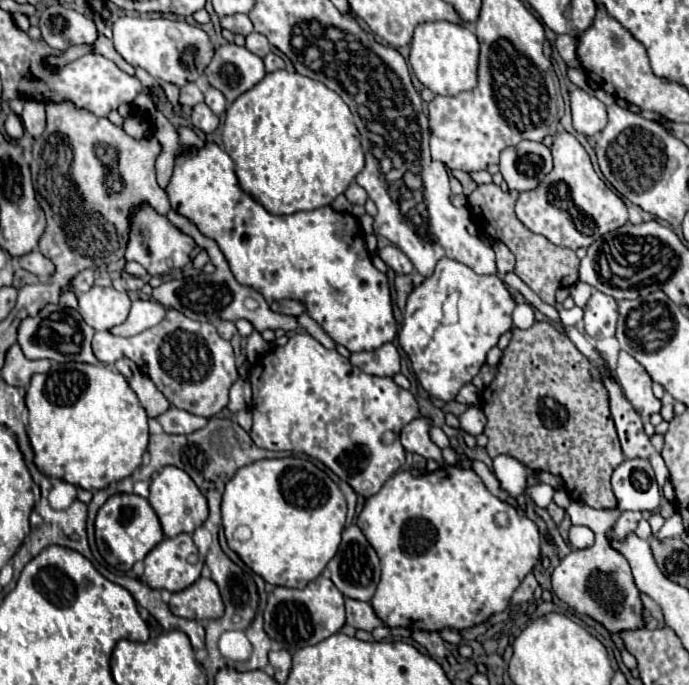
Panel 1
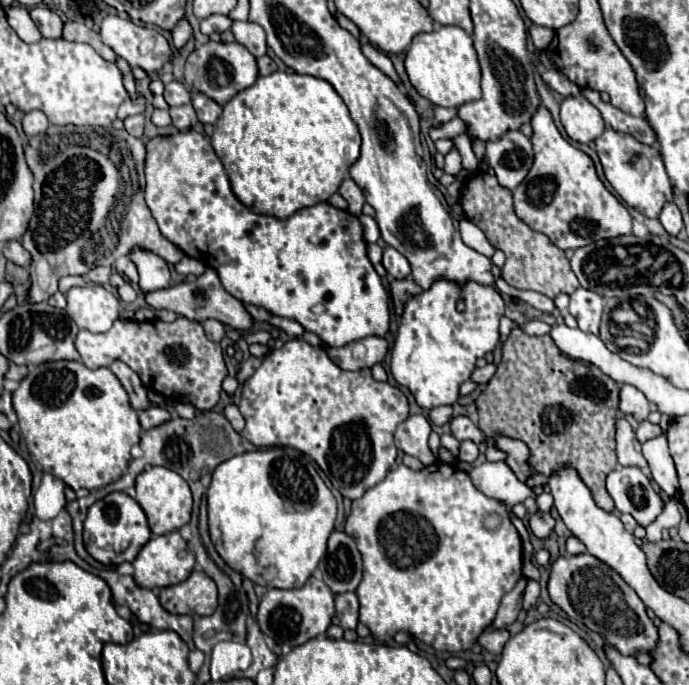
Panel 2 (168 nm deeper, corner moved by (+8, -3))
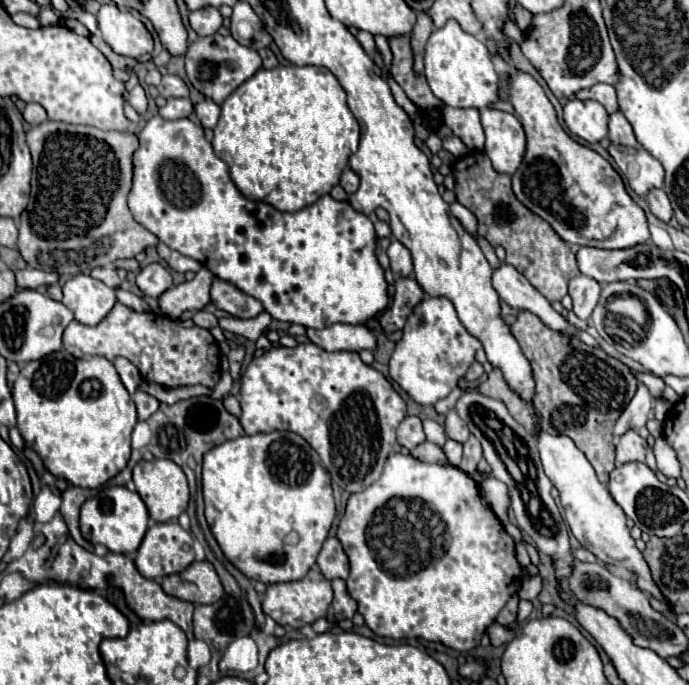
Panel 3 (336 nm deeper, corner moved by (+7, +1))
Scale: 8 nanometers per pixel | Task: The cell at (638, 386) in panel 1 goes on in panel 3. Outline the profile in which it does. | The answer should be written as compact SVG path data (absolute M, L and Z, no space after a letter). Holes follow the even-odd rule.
M641 383L635 397L631 399L631 403L625 407L625 411L621 413L621 417L615 423L615 437L621 437L627 429L639 429L647 423L647 413L651 409L651 395L649 389Z

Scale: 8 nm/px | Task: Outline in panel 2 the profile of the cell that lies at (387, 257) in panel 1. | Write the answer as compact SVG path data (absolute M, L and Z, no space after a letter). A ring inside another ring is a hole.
M386 247L384 249L384 259L382 259L382 265L386 267L386 271L394 277L394 279L404 279L410 275L410 263L408 259L398 253L394 247Z

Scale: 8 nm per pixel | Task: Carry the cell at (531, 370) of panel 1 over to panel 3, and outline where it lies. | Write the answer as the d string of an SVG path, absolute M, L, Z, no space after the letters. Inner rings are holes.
M521 311L509 329L531 365L535 377L535 397L531 401L523 401L519 393L515 393L507 381L503 381L503 373L499 373L499 369L493 369L487 381L477 387L479 393L503 401L515 421L519 421L519 425L531 433L535 411L541 421L541 429L547 433L571 437L597 471L599 481L607 485L609 473L615 467L613 425L635 395L635 389L639 385L637 379L629 373L627 365L607 355L603 349L587 347L575 337L569 339L551 331L539 321L539 317L529 311Z

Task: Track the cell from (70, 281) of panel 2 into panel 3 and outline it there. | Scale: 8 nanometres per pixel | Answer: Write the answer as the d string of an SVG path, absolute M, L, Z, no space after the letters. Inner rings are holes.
M31 267L21 269L21 271L17 271L15 275L17 275L17 285L19 285L19 289L27 289L27 287L29 287L29 289L37 289L37 287L41 287L41 285L51 285L51 283L59 280L59 274L55 271L45 273L45 271L41 271L41 269L31 269Z

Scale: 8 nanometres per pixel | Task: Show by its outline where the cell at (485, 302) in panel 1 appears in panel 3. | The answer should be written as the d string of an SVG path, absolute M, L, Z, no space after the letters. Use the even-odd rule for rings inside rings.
M423 297L407 319L401 341L393 349L389 373L419 405L435 405L457 387L461 377L465 377L475 361L475 351L481 347L481 341L461 325L447 297Z

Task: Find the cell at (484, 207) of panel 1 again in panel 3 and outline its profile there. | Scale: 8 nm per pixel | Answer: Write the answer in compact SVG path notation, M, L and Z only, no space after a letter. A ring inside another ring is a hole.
M483 151L457 159L453 165L453 175L457 177L457 201L477 217L479 235L485 237L493 247L501 245L507 251L507 265L521 271L527 281L551 303L561 301L567 295L569 279L579 275L575 253L571 253L571 249L549 227L547 221L543 221L541 217L531 213L523 203L519 203L511 189L511 177L497 173Z

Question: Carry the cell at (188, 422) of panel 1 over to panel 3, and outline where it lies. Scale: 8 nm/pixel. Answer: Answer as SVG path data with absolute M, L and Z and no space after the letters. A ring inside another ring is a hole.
M137 391L133 395L133 401L137 405L137 415L139 415L139 421L147 421L157 409L159 409L159 401L143 391Z

